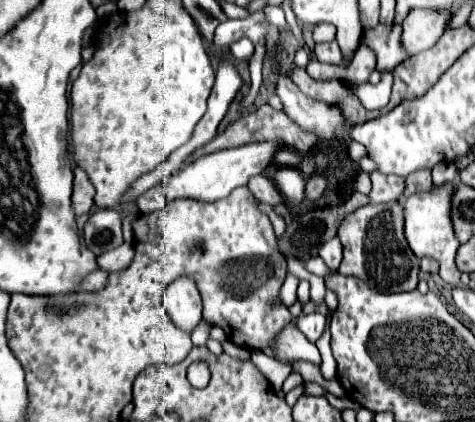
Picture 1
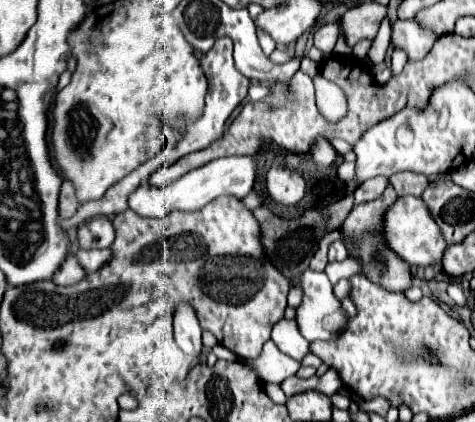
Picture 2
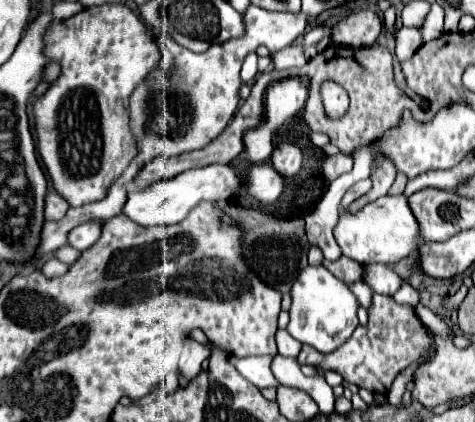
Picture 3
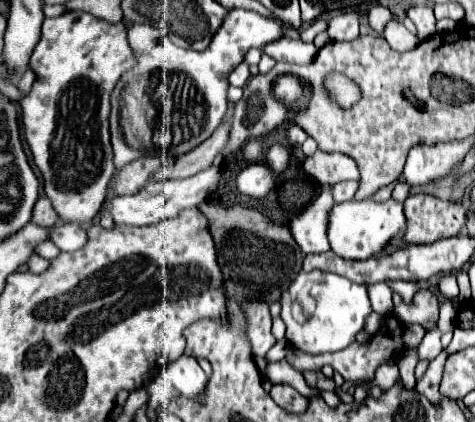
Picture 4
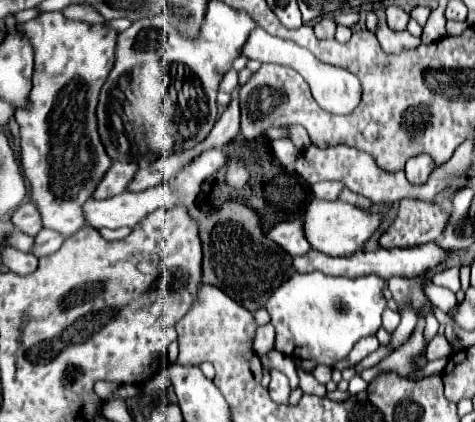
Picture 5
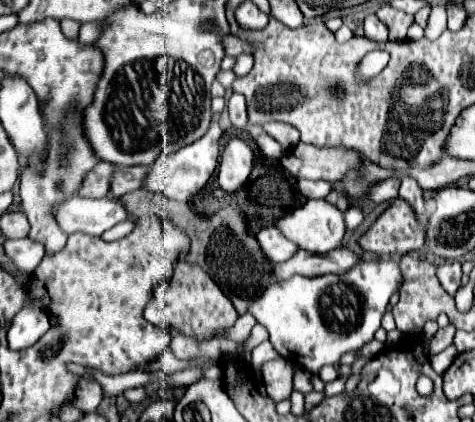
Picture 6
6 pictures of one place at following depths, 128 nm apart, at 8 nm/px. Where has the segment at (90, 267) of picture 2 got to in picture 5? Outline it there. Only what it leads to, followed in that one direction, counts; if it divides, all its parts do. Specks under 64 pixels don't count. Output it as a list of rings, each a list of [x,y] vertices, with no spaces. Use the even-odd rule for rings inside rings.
[[[14,232],[10,238],[8,238],[8,244],[22,250],[22,252],[32,252],[34,248],[34,238],[24,234],[24,232]]]

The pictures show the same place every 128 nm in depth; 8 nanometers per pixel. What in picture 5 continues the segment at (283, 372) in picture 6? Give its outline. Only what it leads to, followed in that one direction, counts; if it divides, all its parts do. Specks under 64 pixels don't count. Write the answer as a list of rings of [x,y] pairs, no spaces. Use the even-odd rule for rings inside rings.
[[[272,370],[272,382],[270,382],[270,396],[274,402],[278,404],[288,404],[288,398],[290,398],[290,384],[288,384],[288,378],[278,372],[278,370]]]

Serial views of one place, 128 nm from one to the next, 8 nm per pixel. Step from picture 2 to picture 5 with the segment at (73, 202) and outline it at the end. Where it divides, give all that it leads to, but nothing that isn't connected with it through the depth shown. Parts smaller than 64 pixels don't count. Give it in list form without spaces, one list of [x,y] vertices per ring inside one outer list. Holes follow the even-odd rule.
[[[34,202],[22,204],[10,220],[16,224],[18,230],[22,230],[28,236],[36,236],[42,230],[42,218],[40,218],[40,212],[36,210]]]

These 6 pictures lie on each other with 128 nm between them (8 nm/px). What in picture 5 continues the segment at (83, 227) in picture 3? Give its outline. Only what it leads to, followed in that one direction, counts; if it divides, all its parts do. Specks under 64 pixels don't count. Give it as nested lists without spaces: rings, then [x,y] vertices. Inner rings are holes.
[[[44,228],[42,232],[38,232],[36,236],[36,250],[34,250],[34,256],[46,256],[46,254],[52,254],[56,252],[62,244],[64,244],[64,236],[60,232],[54,232],[54,230],[48,230]]]

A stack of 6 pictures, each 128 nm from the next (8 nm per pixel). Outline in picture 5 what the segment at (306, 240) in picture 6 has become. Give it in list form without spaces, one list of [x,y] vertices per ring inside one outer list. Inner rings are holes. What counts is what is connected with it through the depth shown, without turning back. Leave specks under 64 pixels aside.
[[[312,200],[304,212],[304,232],[314,250],[320,250],[328,256],[352,256],[358,250],[364,250],[364,242],[380,228],[384,214],[364,212],[342,200]]]

